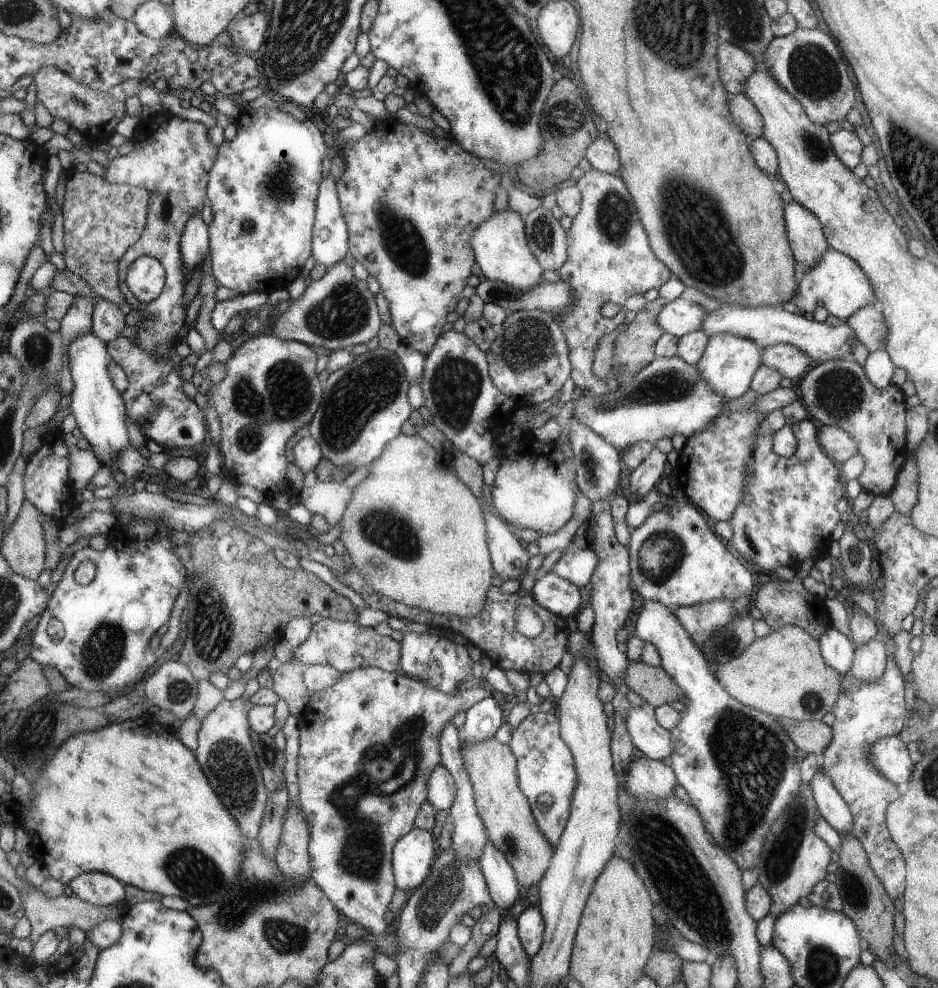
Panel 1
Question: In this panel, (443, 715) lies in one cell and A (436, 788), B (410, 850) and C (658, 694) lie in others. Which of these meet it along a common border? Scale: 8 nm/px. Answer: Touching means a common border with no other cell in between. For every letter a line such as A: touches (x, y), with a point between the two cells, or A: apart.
A: touches (428, 778)
B: touches (401, 836)
C: apart

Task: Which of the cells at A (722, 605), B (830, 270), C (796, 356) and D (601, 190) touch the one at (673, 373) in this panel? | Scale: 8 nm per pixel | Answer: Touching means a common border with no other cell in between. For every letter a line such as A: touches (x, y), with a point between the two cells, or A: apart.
A: apart
B: apart
C: apart
D: touches (593, 394)

